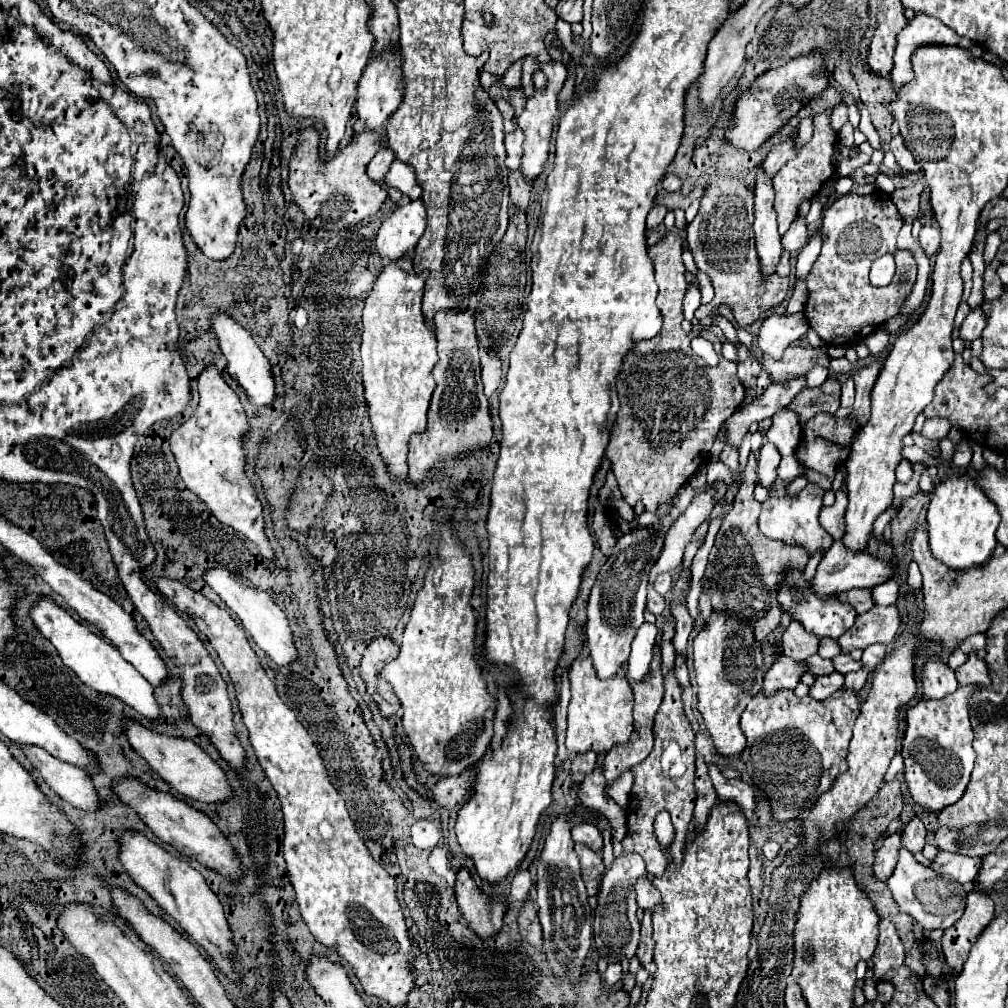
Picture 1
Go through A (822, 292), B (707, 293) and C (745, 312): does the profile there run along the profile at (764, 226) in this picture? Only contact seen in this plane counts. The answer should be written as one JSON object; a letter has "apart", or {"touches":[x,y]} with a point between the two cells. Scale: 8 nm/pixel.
{"A":"apart","B":"apart","C":{"touches":[754,235]}}

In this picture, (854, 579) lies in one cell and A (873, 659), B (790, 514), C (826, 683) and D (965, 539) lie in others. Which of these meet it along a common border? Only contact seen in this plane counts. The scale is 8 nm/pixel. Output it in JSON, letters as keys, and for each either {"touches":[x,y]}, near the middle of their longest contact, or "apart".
{"A":"apart","B":{"touches":[829,547]},"C":"apart","D":"apart"}

